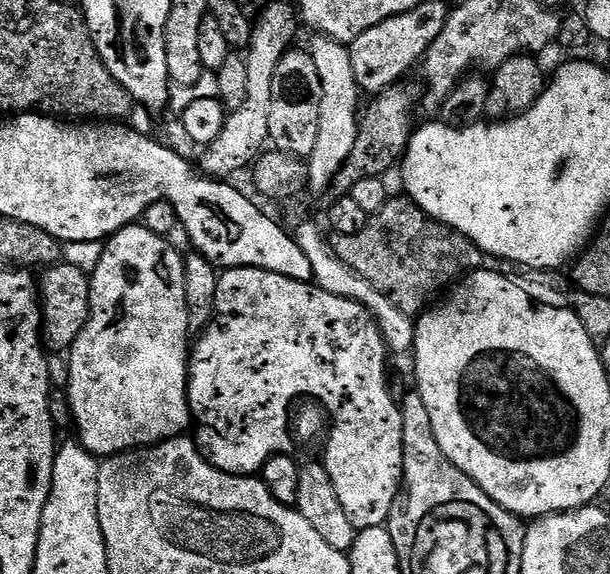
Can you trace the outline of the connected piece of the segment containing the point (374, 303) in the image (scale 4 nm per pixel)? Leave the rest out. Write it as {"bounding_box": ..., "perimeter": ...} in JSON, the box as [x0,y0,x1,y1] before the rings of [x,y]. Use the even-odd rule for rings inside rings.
{"bounding_box":[296,222,414,358],"perimeter":[[[302,222],[296,229],[296,237],[300,244],[304,256],[308,256],[308,264],[312,264],[313,283],[319,286],[324,292],[332,292],[332,296],[340,296],[347,298],[353,302],[359,302],[365,310],[369,310],[370,315],[378,322],[378,327],[382,329],[382,337],[386,340],[387,351],[391,355],[394,354],[398,358],[413,355],[414,352],[414,336],[412,333],[412,322],[407,315],[400,312],[400,308],[396,308],[387,300],[380,292],[376,292],[376,288],[372,288],[372,284],[368,280],[364,280],[364,276],[360,276],[356,272],[352,272],[352,268],[348,268],[348,264],[344,264],[334,255],[334,247],[329,241],[322,239],[322,230],[314,222]]]}

